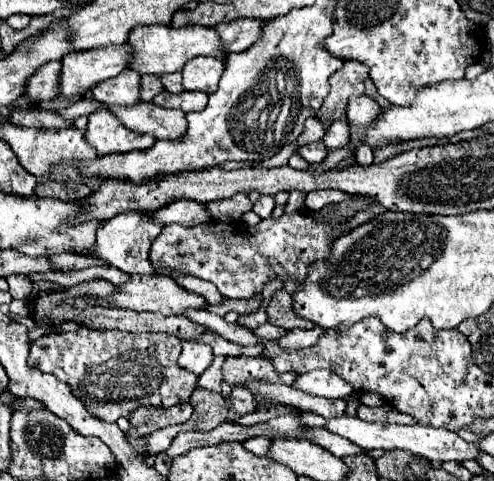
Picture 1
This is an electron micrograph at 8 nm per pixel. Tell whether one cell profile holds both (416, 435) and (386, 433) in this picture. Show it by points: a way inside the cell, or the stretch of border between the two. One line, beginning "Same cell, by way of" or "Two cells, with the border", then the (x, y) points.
Same cell, by way of (401, 436)

